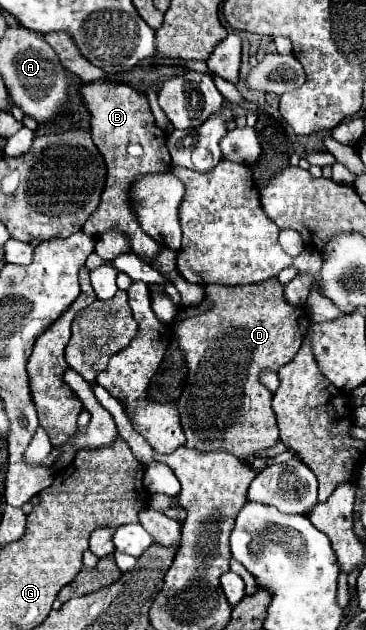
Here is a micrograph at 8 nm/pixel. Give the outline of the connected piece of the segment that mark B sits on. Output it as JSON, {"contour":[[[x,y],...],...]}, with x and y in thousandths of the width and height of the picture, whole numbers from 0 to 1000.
{"contour":[[[268,125],[251,132],[230,132],[224,157],[235,173],[246,176],[246,211],[257,227],[268,230],[268,240],[284,249],[284,259],[295,265],[295,284],[279,306],[279,319],[262,329],[262,335],[240,344],[224,367],[246,376],[273,376],[290,363],[328,363],[344,373],[355,373],[361,402],[377,408],[404,408],[410,414],[426,408],[426,402],[443,395],[415,376],[404,376],[372,344],[355,338],[355,294],[377,278],[399,275],[448,275],[464,268],[464,243],[454,237],[454,214],[426,198],[421,183],[410,176],[410,163],[393,148],[361,141],[339,132],[311,132],[295,125]]]}

